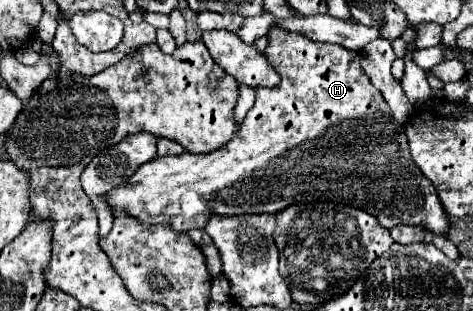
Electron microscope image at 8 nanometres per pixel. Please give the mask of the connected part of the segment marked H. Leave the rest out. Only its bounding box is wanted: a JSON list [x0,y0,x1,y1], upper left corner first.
[107,28,449,234]

